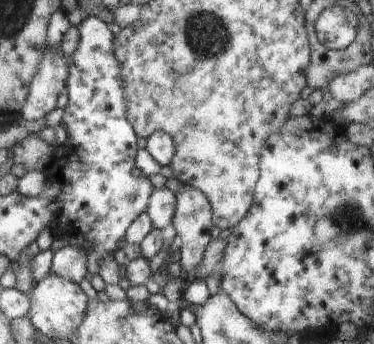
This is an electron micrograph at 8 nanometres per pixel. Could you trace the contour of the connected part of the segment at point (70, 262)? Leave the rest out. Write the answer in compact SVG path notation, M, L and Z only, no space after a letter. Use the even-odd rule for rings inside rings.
M78 245L63 247L54 252L50 271L79 284L87 276L87 255Z

